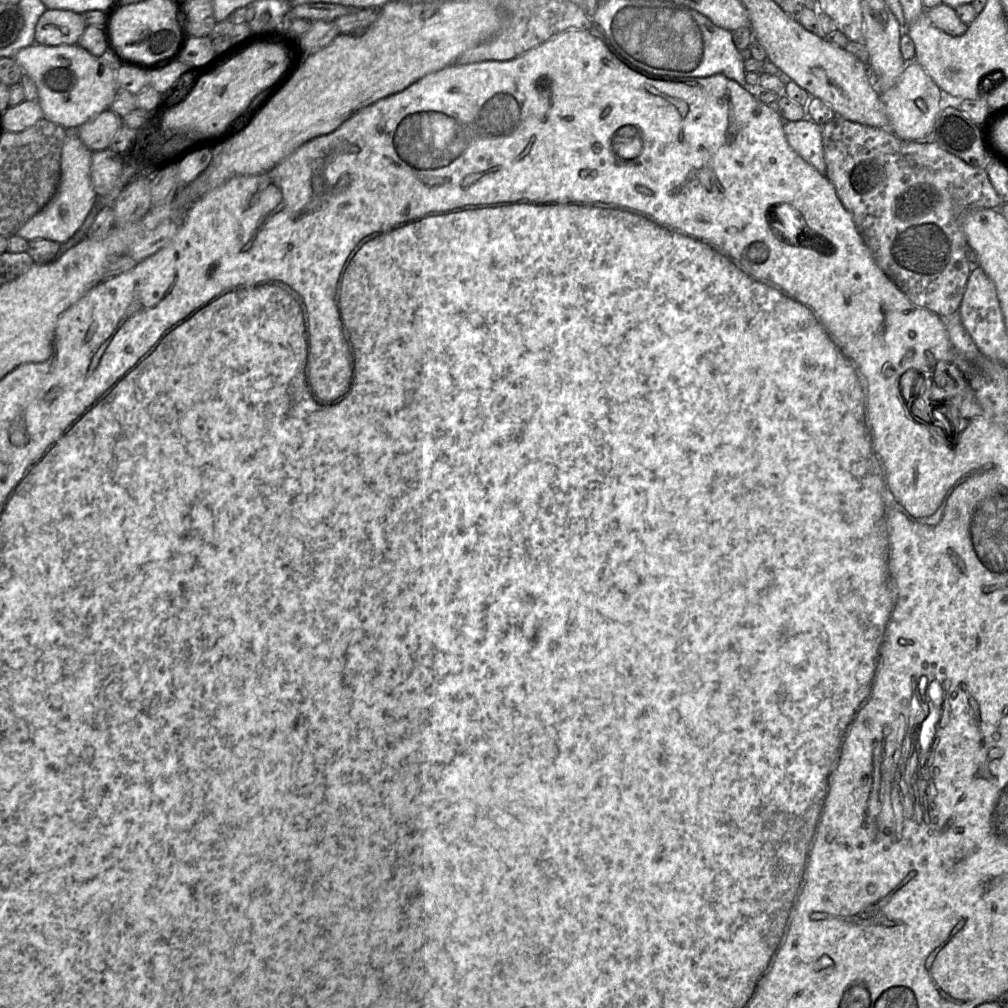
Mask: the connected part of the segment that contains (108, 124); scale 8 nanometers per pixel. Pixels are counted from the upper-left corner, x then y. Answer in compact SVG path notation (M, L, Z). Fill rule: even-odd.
M105 110L80 126L76 132L83 144L94 152L108 149L122 125L122 117L112 110Z

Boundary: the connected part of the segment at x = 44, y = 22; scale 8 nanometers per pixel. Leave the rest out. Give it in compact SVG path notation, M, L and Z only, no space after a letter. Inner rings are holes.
M47 9L35 29L35 42L47 46L78 44L86 23L82 14L64 9Z

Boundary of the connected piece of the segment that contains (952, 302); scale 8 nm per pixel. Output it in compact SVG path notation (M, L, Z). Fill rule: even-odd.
M835 116L822 126L825 176L851 216L871 257L915 305L940 317L959 310L971 270L966 259L966 215L979 209L999 209L1003 201L985 169L966 164L933 141L904 141L889 130Z

